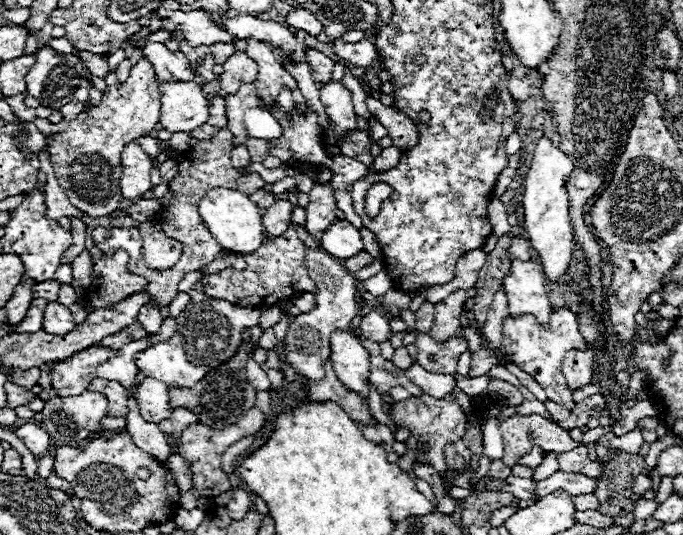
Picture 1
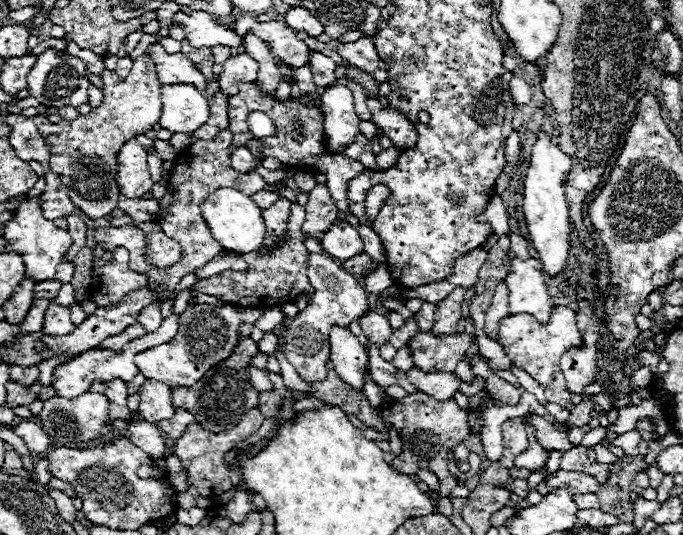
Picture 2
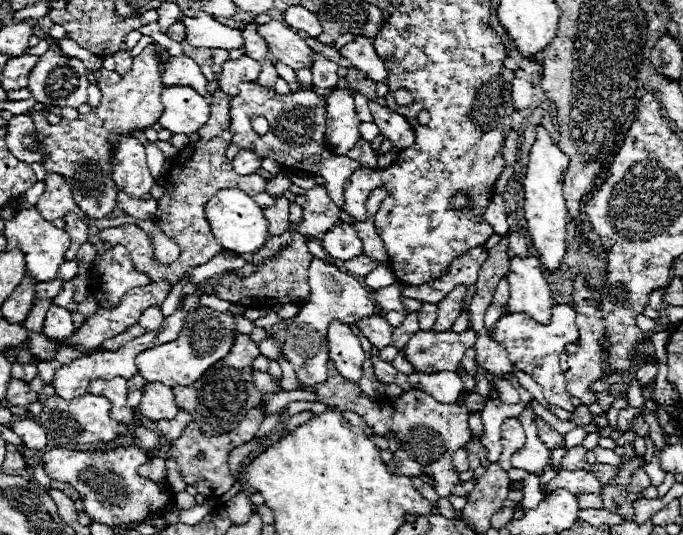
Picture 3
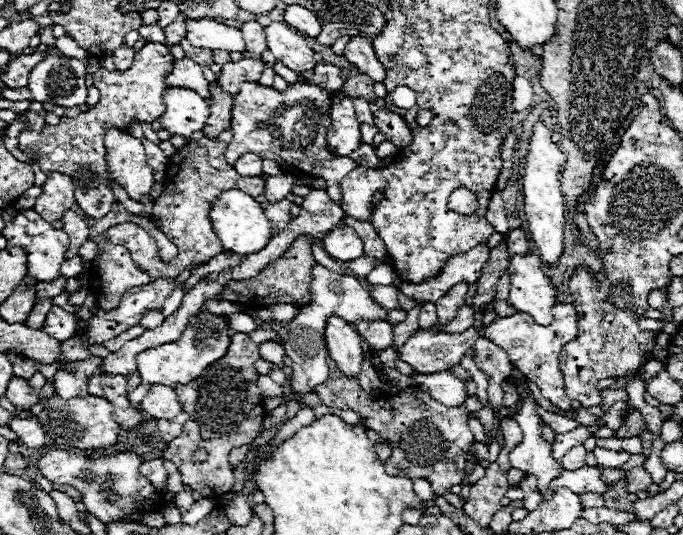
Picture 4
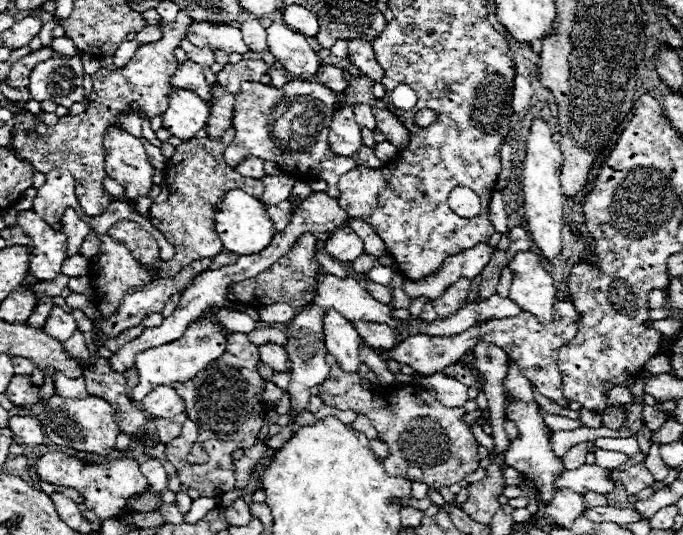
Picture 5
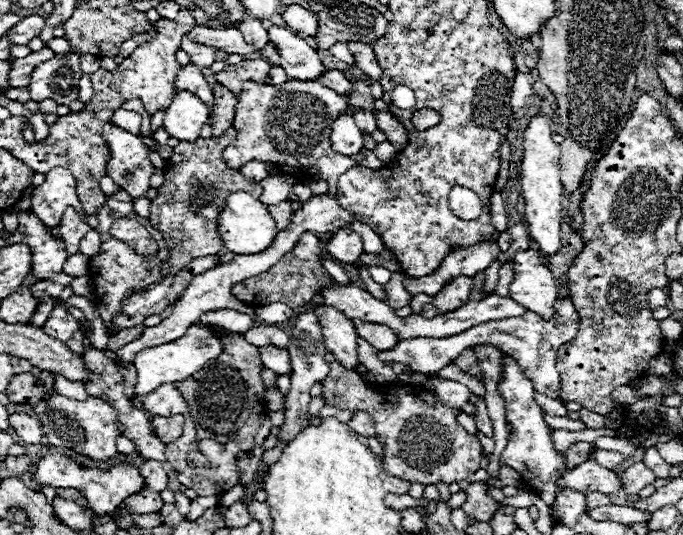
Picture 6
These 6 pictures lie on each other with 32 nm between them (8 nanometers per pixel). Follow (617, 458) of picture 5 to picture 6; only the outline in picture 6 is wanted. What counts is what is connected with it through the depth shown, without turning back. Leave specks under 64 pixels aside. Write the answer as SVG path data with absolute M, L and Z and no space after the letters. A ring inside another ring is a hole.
M596 448L592 456L596 458L598 464L602 464L602 468L610 468L610 470L614 470L618 464L624 462L624 454L610 452L610 450L600 450L600 448Z

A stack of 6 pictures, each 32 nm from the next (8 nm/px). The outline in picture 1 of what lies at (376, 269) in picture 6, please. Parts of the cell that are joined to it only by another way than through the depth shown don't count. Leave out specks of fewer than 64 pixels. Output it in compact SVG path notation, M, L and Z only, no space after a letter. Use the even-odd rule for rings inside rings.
M382 270L382 272L378 272L376 276L372 276L370 280L366 280L366 282L364 282L364 288L366 288L372 296L382 296L382 294L386 294L386 292L392 288L392 280L390 280L390 276Z

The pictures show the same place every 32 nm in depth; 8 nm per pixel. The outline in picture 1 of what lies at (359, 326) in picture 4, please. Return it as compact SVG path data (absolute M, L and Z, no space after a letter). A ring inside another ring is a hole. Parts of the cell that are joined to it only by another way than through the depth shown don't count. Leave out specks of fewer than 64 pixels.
M372 310L370 314L366 314L362 318L360 330L362 330L364 338L368 338L372 342L384 342L390 338L390 320L384 314Z

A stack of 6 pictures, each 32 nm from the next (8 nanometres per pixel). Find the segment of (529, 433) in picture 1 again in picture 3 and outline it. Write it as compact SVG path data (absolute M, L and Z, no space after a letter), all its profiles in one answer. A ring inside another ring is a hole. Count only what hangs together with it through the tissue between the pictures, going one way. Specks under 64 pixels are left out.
M510 418L502 424L502 438L504 438L504 452L498 460L498 464L504 466L506 470L510 470L512 468L512 462L510 462L512 454L516 450L520 450L526 442L526 434L524 434L524 428L522 428L518 418ZM534 418L534 422L536 422L536 426L538 426L538 438L552 450L552 448L556 448L556 446L564 446L564 434L560 434L560 432L556 432L548 422L544 422L542 418Z

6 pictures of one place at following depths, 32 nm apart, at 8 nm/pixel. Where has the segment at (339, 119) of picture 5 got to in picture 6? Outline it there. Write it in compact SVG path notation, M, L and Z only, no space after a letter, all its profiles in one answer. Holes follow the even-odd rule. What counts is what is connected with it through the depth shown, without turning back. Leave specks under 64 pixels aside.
M342 114L334 120L332 132L330 132L330 142L336 152L342 156L354 156L358 154L364 144L362 144L362 132L354 122L352 114Z

